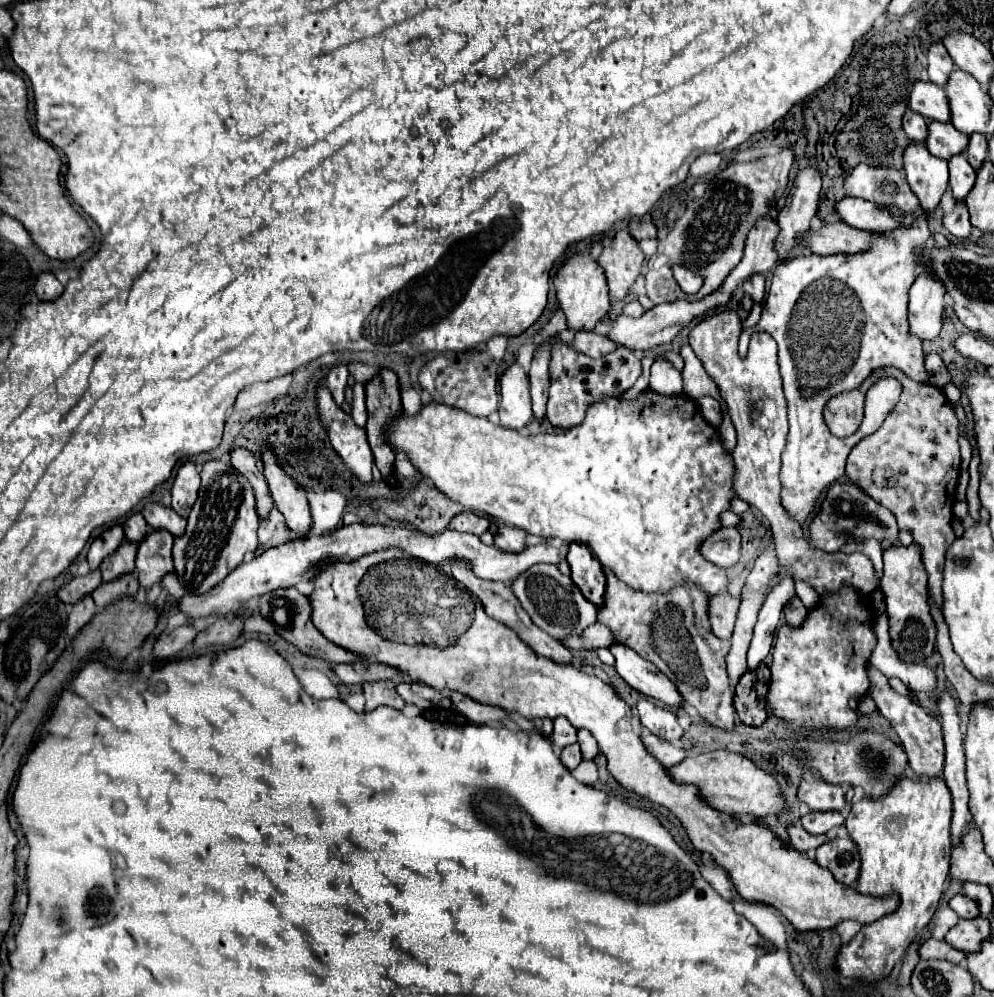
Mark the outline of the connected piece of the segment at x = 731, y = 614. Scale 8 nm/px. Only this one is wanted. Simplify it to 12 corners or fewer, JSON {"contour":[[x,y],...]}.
{"contour":[[719,593],[709,601],[711,633],[731,639],[739,599]]}

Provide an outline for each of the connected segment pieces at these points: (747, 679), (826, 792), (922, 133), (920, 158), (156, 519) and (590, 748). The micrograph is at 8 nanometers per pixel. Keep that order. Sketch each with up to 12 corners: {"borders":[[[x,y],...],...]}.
{"borders":[[[769,669],[745,673],[735,691],[735,709],[745,725],[767,719]],[[801,781],[797,795],[813,811],[843,811],[843,787]],[[907,109],[903,129],[915,143],[927,139],[925,117]],[[911,143],[905,175],[931,213],[949,185],[947,161]],[[157,503],[143,507],[151,529],[165,529],[173,537],[185,533],[185,519]],[[587,729],[579,731],[581,753],[587,761],[599,755],[597,741]]]}

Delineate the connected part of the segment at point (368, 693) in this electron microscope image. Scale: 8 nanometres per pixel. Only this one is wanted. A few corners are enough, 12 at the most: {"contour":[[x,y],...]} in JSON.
{"contour":[[395,681],[363,683],[365,711],[379,705],[403,709]]}

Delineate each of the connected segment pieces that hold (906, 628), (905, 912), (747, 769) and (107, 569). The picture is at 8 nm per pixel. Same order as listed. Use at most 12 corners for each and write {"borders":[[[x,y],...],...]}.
{"borders":[[[917,543],[883,551],[881,591],[903,661],[925,661],[937,627]],[[903,777],[845,827],[857,891],[895,913],[841,947],[845,977],[887,977],[949,875],[951,793]],[[739,753],[671,767],[721,813],[787,811],[777,779]],[[125,541],[101,565],[103,581],[135,571],[137,545]]]}

